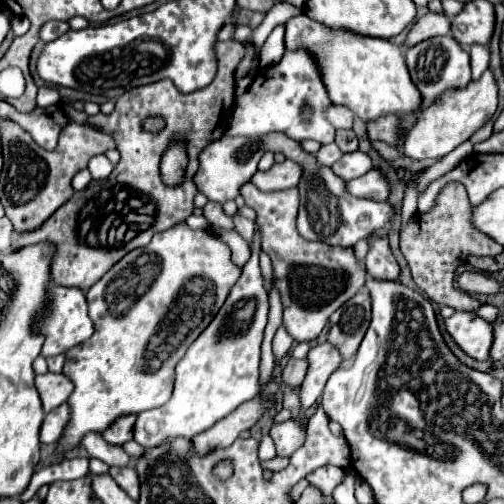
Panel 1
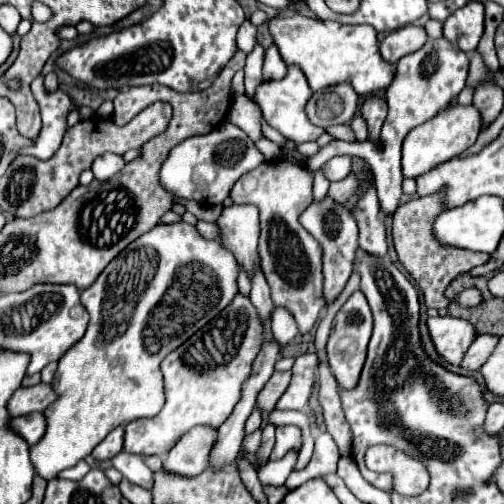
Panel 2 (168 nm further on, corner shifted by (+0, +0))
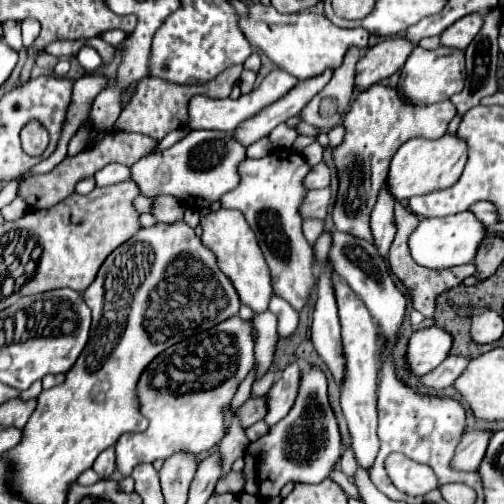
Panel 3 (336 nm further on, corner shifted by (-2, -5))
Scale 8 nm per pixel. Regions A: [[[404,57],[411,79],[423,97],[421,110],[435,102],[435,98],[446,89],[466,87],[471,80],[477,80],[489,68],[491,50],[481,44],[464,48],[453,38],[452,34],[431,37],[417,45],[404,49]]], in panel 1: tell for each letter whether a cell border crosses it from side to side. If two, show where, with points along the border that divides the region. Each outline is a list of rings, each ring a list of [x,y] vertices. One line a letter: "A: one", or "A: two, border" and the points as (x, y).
A: two, border (467, 49), (470, 55), (469, 65), (472, 79)

